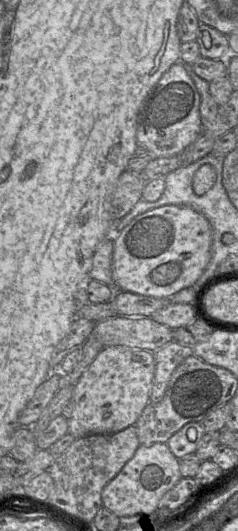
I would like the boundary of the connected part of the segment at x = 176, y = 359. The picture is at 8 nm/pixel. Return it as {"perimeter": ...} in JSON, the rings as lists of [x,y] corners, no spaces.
{"perimeter":[[[174,340],[151,352],[155,358],[155,375],[150,401],[158,402],[164,396],[174,370],[194,352],[192,347],[182,345]]]}

